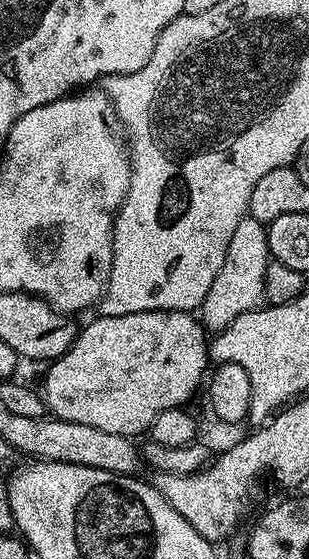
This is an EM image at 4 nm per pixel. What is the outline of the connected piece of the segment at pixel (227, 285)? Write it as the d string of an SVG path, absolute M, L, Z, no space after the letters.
M249 217L236 225L232 241L228 241L224 265L220 265L220 273L216 273L216 281L212 281L212 289L208 289L208 297L204 297L200 308L200 322L207 332L223 331L236 317L255 310L263 302L264 273L272 258L266 229L267 224Z

